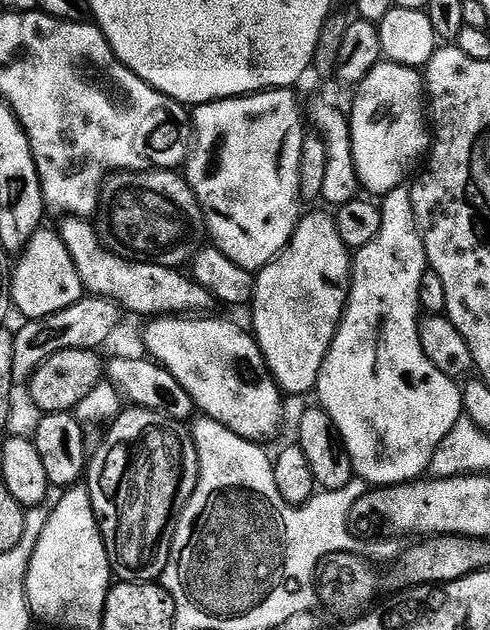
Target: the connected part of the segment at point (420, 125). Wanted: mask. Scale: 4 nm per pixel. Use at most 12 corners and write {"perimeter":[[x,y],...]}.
{"perimeter":[[384,60],[350,123],[359,185],[385,196],[429,149],[426,82]]}

